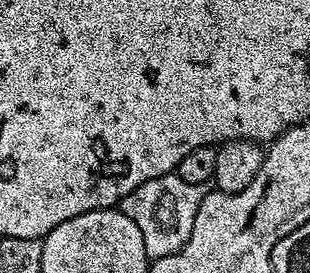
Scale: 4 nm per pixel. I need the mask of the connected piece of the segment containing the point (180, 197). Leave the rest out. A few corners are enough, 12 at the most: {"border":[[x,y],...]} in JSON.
{"border":[[172,174],[137,186],[122,212],[148,257],[181,250],[208,185]]}

